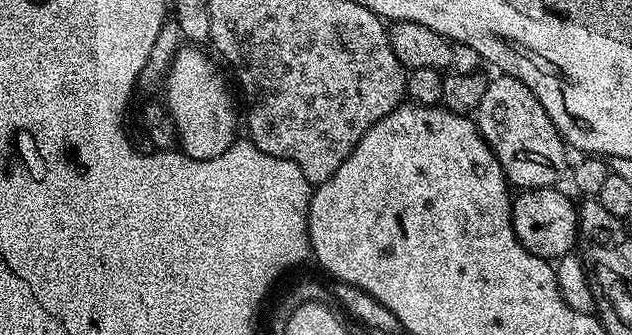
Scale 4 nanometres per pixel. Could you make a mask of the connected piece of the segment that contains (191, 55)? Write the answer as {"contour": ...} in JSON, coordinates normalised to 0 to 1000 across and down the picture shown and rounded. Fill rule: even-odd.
{"contour":[[[307,134],[283,146],[259,251],[261,328],[275,352],[286,448],[302,475],[348,469],[348,457],[359,451],[373,421],[370,376],[380,367],[378,346],[377,355],[370,346],[370,319],[364,310],[364,272],[358,263],[356,230],[320,152],[324,149]]]}

